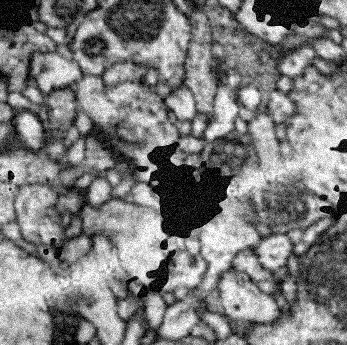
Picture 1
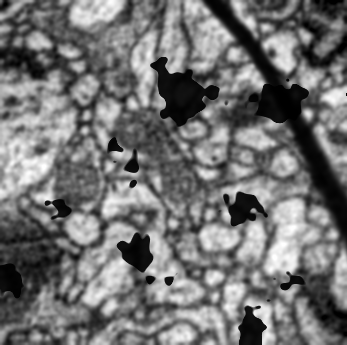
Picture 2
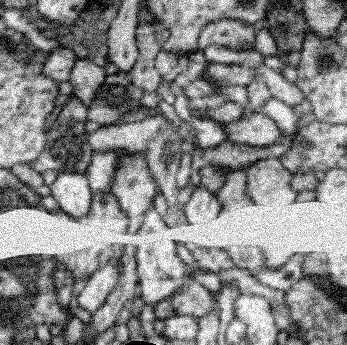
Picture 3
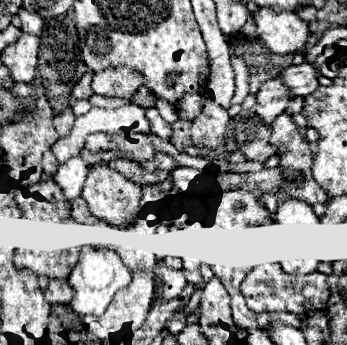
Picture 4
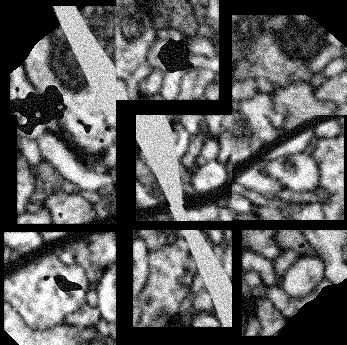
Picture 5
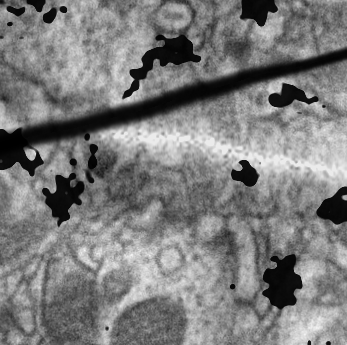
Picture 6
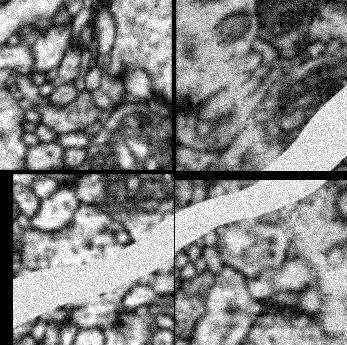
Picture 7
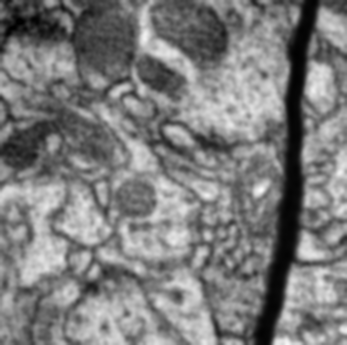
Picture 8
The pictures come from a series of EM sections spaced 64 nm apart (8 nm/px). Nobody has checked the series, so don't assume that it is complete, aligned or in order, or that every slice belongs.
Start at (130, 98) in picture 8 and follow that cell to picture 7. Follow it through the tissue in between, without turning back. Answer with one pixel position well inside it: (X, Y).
(252, 61)

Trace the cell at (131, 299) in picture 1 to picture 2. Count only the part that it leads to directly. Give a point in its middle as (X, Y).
(256, 280)

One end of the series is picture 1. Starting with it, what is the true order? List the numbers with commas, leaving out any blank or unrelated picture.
1, 2, 3, 4, 5, 6, 7, 8

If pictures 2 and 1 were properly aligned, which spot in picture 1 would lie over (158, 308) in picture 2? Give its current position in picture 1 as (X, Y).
(208, 331)

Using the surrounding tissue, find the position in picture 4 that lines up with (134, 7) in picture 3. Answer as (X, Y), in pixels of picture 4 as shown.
(205, 41)

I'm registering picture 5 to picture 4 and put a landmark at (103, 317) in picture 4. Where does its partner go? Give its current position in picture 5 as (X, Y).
(306, 152)

